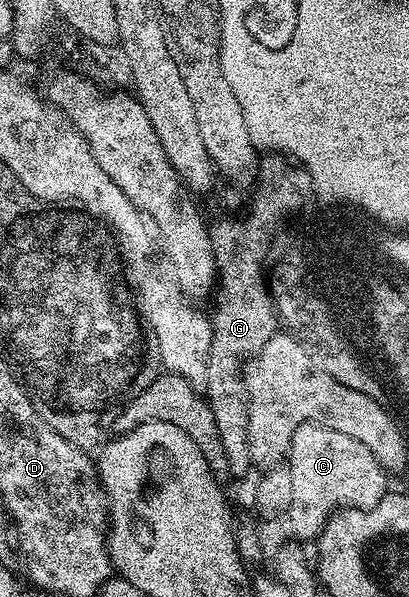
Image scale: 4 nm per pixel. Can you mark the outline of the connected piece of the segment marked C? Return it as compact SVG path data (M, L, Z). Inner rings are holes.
M306 422L293 432L289 451L289 465L293 476L293 500L289 504L285 521L291 525L296 539L318 539L328 518L340 508L368 510L380 502L388 493L388 471L353 436L337 432L333 426L319 426Z

